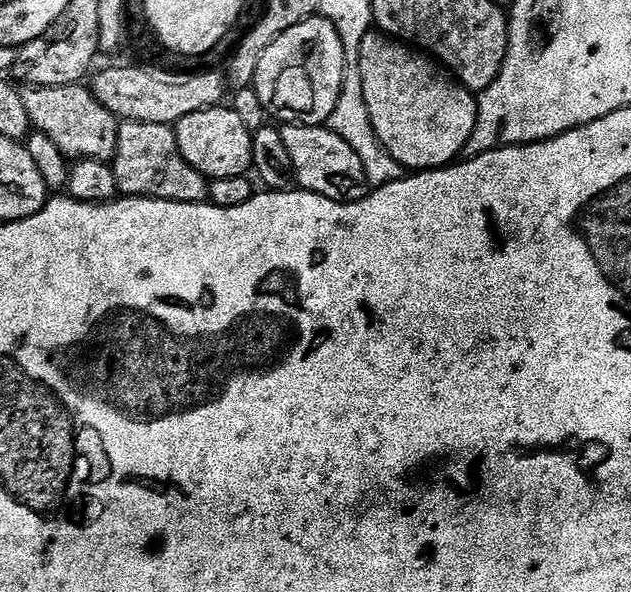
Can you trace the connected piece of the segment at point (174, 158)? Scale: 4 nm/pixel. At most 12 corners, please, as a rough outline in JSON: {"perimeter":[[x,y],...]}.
{"perimeter":[[123,121],[112,159],[128,198],[205,203],[174,126]]}

